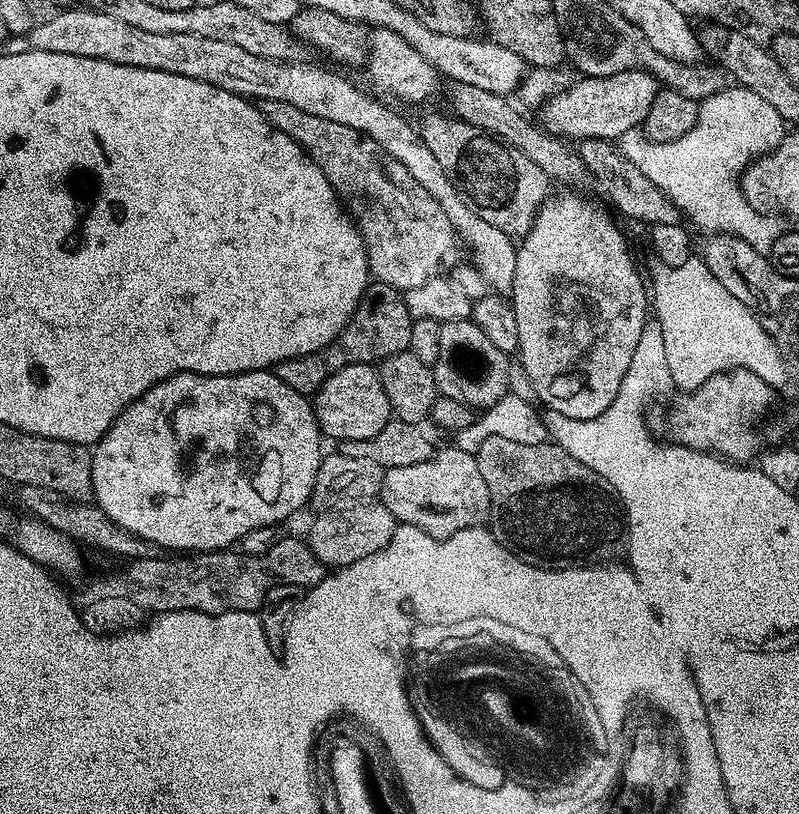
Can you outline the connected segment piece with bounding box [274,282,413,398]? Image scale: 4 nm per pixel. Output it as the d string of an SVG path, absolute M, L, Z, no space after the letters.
M379 282L369 283L364 296L360 299L360 305L354 310L350 322L341 330L338 338L334 338L322 350L277 364L275 374L279 380L286 382L286 386L290 386L290 390L298 390L298 394L309 398L315 397L316 391L324 385L326 378L330 378L330 374L346 366L355 364L376 366L381 360L408 351L412 322L413 318L401 289Z

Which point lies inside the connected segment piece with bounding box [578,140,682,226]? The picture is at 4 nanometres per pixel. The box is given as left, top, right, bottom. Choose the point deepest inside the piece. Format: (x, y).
(629, 190)

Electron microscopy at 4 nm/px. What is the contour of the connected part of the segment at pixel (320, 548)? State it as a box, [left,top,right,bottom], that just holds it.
[306,502,398,570]

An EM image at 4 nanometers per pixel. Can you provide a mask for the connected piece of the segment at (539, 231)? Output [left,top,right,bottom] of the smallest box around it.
[510,192,650,420]

